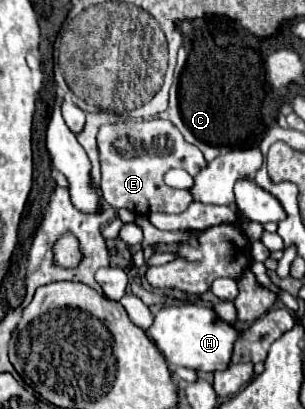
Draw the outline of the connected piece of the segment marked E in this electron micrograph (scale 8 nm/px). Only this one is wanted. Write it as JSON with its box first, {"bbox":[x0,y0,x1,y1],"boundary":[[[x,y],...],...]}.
{"bbox":[98,119,206,215],"boundary":[[[164,119],[152,121],[120,121],[114,125],[102,125],[98,131],[98,151],[102,165],[102,195],[116,209],[130,209],[136,215],[158,213],[182,213],[192,195],[186,189],[170,189],[164,183],[164,173],[172,167],[180,167],[190,175],[196,175],[206,167],[202,151],[184,141],[182,133]]]}

